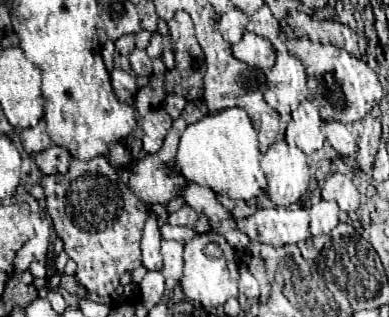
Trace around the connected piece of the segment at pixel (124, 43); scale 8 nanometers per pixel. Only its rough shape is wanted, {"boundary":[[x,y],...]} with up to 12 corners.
{"boundary":[[127,34],[115,42],[115,50],[129,56],[135,48],[135,36]]}

